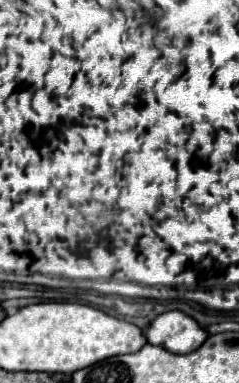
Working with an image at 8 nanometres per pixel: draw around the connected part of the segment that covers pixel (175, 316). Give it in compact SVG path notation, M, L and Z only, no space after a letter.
M179 310L159 314L145 330L145 338L149 344L177 354L197 350L207 340L207 336L209 334L191 316Z

